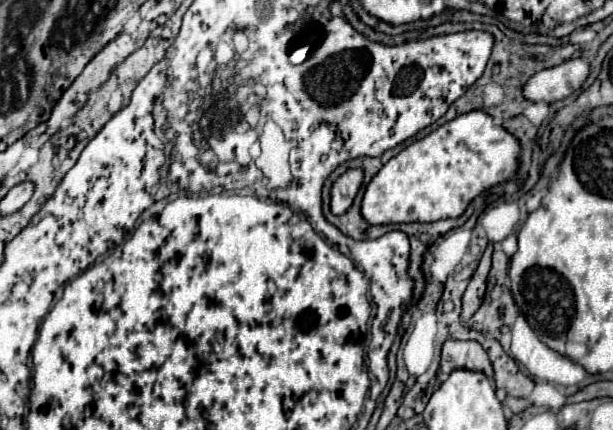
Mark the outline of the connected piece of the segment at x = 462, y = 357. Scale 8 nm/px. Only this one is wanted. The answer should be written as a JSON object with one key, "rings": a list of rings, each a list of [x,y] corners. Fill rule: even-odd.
{"rings":[[[447,341],[441,355],[441,379],[447,379],[451,371],[455,369],[469,369],[469,371],[481,371],[489,379],[493,379],[491,361],[487,359],[487,353],[479,343],[475,341]]]}

